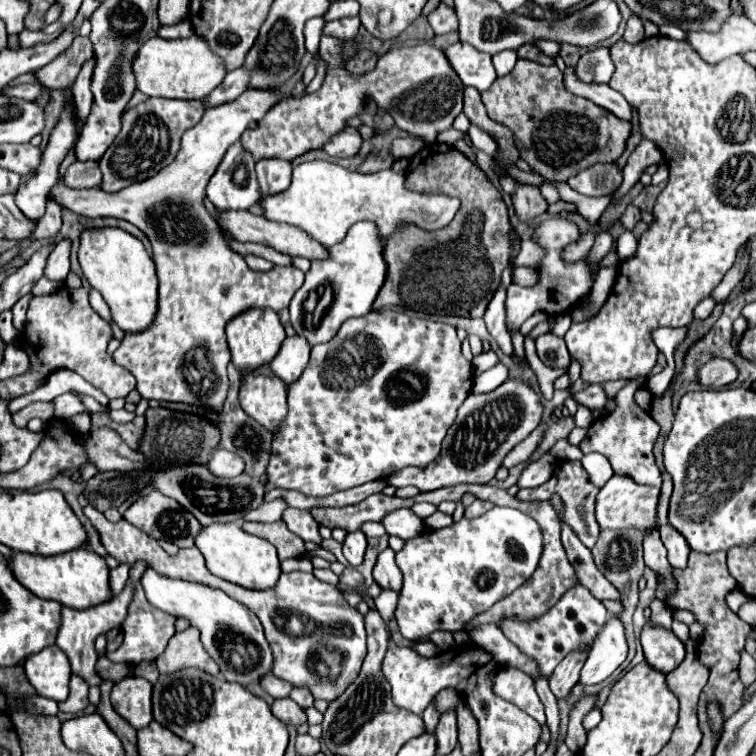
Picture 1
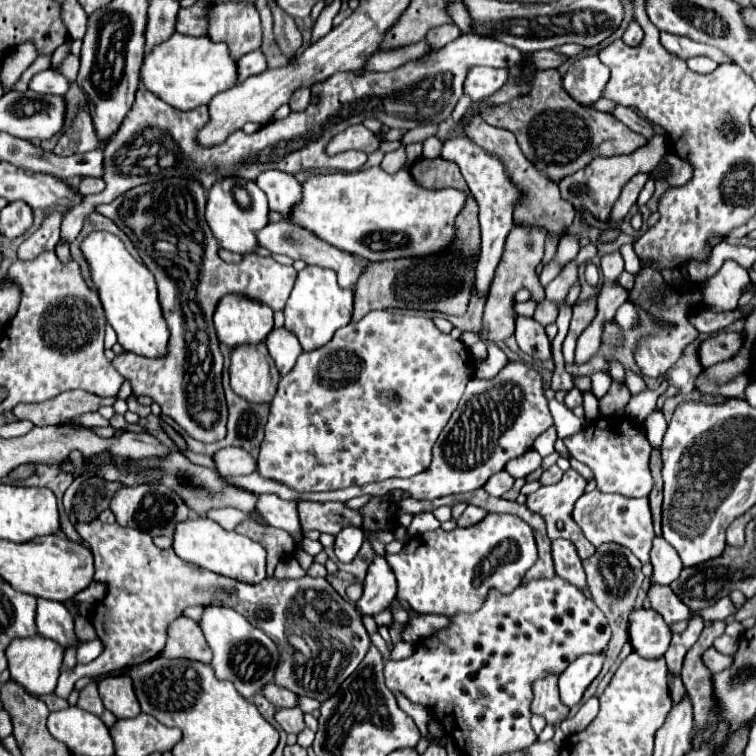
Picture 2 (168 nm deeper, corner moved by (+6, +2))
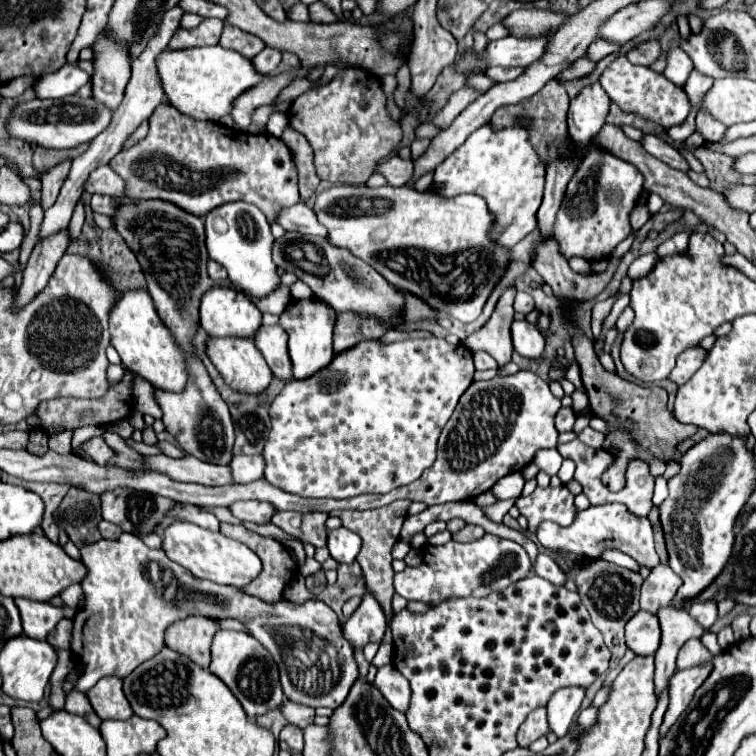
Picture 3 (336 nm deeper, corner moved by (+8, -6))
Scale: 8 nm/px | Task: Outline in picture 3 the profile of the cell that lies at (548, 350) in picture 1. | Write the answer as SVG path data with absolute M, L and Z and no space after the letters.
M514 321L512 323L512 341L514 349L528 359L540 359L544 353L544 335L528 321Z

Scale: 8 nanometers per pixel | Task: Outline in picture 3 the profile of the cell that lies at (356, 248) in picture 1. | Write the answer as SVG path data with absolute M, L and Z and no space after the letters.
M318 297L290 301L290 305L284 309L284 313L280 315L280 327L288 333L288 351L294 367L294 379L306 379L332 361L334 321L336 321L336 311L332 309L332 305L324 303Z

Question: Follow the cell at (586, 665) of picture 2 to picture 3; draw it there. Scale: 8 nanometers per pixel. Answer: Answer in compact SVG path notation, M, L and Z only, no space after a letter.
M562 687L548 701L548 705L546 705L548 723L550 723L550 729L558 737L564 737L568 727L574 723L576 713L580 711L584 693L586 693L586 689L582 689L582 687Z

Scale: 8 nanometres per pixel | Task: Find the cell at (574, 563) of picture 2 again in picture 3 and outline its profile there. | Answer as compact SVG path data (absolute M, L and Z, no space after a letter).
M546 553L538 555L538 559L534 563L534 573L554 585L564 585L568 581L568 573L562 571L562 567L554 561L554 557L550 557Z

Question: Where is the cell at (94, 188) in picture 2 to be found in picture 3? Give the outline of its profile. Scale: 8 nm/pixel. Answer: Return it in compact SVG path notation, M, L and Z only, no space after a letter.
M92 195L92 203L90 203L92 211L96 213L104 213L104 215L114 215L114 203L112 203L112 197L108 195Z

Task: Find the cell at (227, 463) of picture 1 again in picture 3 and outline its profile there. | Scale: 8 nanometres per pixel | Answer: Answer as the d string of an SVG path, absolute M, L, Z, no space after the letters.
M236 455L230 463L232 479L234 483L252 483L256 479L262 479L264 475L264 459L262 455Z

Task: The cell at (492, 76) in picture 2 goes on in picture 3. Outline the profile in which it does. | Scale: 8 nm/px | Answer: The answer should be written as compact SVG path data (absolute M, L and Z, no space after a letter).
M490 67L486 71L486 77L490 77L494 83L504 83L504 81L512 81L516 79L524 69L516 67L516 69L504 69L504 67Z

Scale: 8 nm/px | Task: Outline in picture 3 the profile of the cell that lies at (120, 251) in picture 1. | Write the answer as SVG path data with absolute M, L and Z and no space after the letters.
M126 289L122 297L110 309L110 335L112 345L118 351L122 365L150 381L158 389L182 391L186 385L186 363L184 355L174 343L170 329L158 317L152 297L146 289Z

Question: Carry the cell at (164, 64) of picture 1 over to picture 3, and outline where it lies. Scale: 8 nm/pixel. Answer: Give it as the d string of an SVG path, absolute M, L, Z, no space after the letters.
M220 45L194 47L194 49L164 49L156 59L158 75L166 99L184 115L202 121L218 121L230 113L232 101L246 89L262 81L262 75L254 71L250 59L240 57L232 49Z

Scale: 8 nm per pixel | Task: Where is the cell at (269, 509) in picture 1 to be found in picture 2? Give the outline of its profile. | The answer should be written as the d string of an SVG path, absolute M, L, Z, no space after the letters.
M224 507L224 509L212 509L208 513L210 519L214 519L218 525L222 525L226 531L234 529L242 519L252 519L250 515L238 511L238 509L230 509L230 507Z

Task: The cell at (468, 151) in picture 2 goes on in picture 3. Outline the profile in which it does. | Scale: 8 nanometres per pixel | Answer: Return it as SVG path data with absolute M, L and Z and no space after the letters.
M482 125L476 129L452 155L448 155L434 171L434 183L440 185L440 195L454 197L460 193L476 193L486 199L488 209L492 211L494 225L488 231L488 237L500 245L500 247L514 247L520 239L524 239L528 233L536 229L536 211L542 203L542 191L544 191L544 175L546 169L540 163L538 155L534 153L528 133L520 127L508 127L504 131L492 131L488 125Z

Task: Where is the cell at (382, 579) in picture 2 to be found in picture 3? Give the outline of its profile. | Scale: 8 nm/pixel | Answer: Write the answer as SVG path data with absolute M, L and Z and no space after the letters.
M366 593L354 615L344 623L344 637L354 645L362 647L370 641L380 643L386 631L386 615L380 601Z

